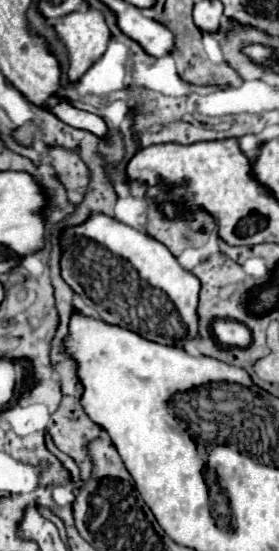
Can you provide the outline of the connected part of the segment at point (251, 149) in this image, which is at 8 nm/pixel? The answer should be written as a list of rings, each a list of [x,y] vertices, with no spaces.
[[[252,134],[238,138],[238,144],[240,144],[242,154],[244,154],[244,156],[250,156],[250,158],[254,158],[254,156],[258,154],[258,148],[262,146],[262,142],[260,142],[256,136],[252,136]]]

